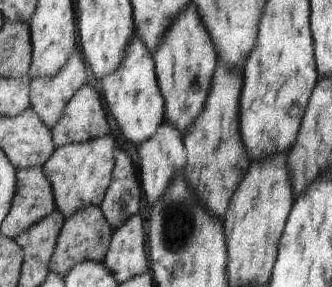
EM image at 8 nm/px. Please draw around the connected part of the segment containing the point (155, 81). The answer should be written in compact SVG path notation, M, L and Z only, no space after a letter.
M137 31L132 36L132 44L118 70L104 76L99 83L104 90L108 109L113 111L114 119L122 135L135 146L147 142L158 132L166 119L166 102L160 91L159 79L156 74L155 56L150 54L150 48L140 38Z

